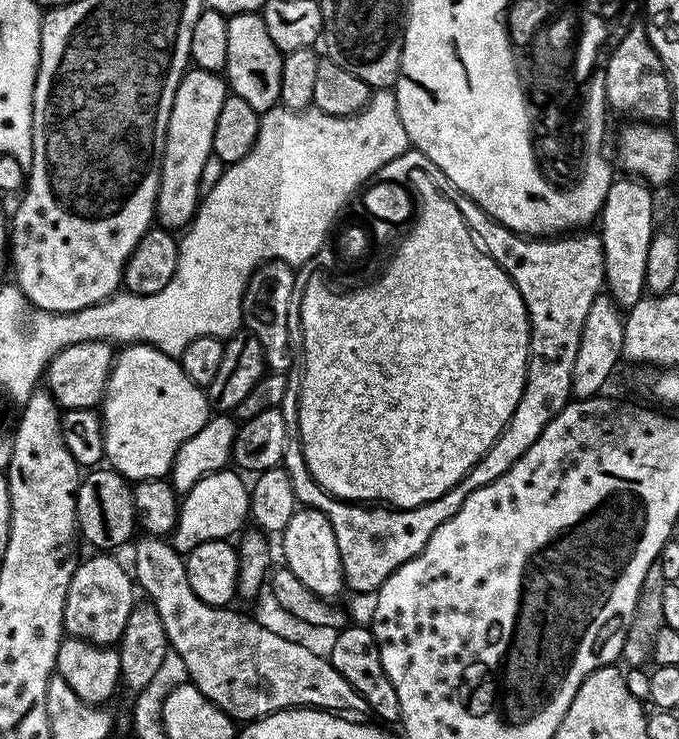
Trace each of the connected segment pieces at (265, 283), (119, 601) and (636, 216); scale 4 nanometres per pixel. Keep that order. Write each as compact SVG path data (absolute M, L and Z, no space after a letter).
M273 260L263 265L262 270L253 272L242 298L242 314L240 319L243 327L262 342L265 365L273 372L291 373L294 353L288 344L290 330L287 315L289 313L290 294L294 290L296 272L293 265Z
M92 554L89 560L81 559L70 578L64 603L64 631L91 644L119 645L122 630L126 630L126 618L134 603L134 580L129 569L124 568L112 554Z
M622 176L608 185L604 204L598 218L604 250L604 281L609 295L621 309L633 308L645 295L646 261L650 242L656 233L654 198L651 187L642 180Z

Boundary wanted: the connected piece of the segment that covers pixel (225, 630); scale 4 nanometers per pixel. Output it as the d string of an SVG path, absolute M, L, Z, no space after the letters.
M144 534L135 544L136 553L132 556L130 568L139 591L141 588L148 595L145 597L158 610L158 618L162 618L162 630L166 630L169 649L184 663L190 683L202 690L210 702L218 705L233 720L260 720L272 712L279 712L281 708L322 708L337 714L368 712L366 698L362 698L362 694L358 694L358 690L354 690L354 686L350 686L350 682L334 670L331 659L315 655L297 641L279 637L267 623L264 625L256 620L247 620L242 613L231 612L231 607L215 608L202 602L202 598L198 598L188 584L185 557L177 553L167 539Z

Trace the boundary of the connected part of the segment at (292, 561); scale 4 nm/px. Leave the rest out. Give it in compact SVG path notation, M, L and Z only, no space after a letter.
M301 507L290 518L290 522L283 530L284 560L283 563L316 596L333 598L340 591L345 591L344 571L338 554L338 542L334 538L334 530L330 526L328 517L316 508Z

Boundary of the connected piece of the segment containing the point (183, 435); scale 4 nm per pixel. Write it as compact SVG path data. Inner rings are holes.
M129 344L115 353L99 414L104 425L104 460L125 480L139 482L159 480L171 473L172 463L182 442L206 426L210 409L205 389L186 378L179 359L149 344Z

